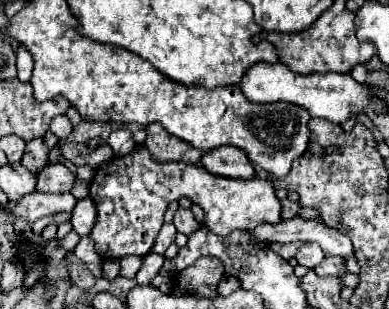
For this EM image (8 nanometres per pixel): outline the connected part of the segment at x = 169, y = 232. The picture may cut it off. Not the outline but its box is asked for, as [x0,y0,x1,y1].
[153,223,177,255]

